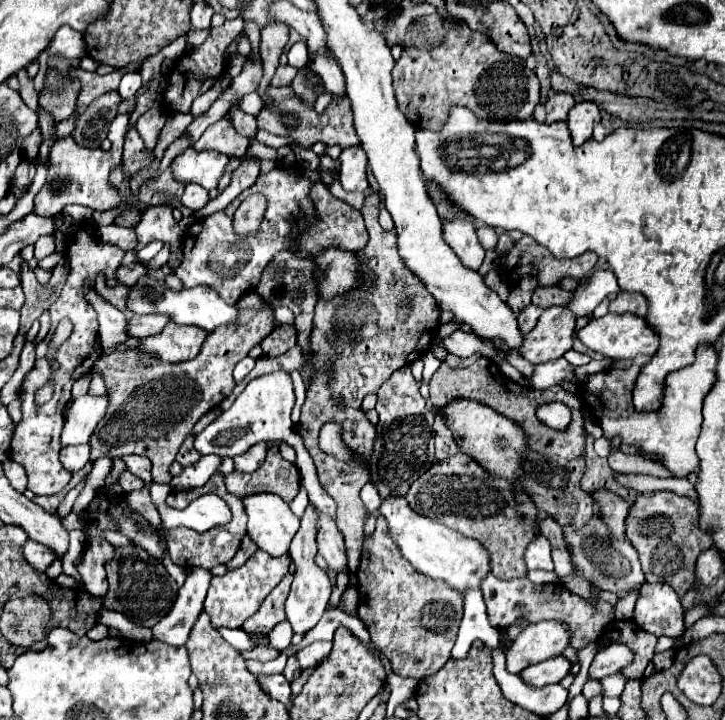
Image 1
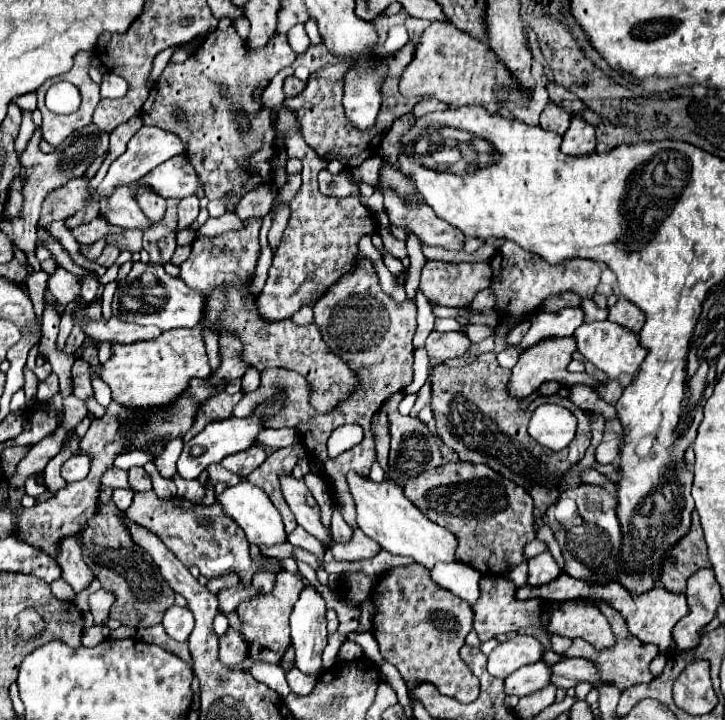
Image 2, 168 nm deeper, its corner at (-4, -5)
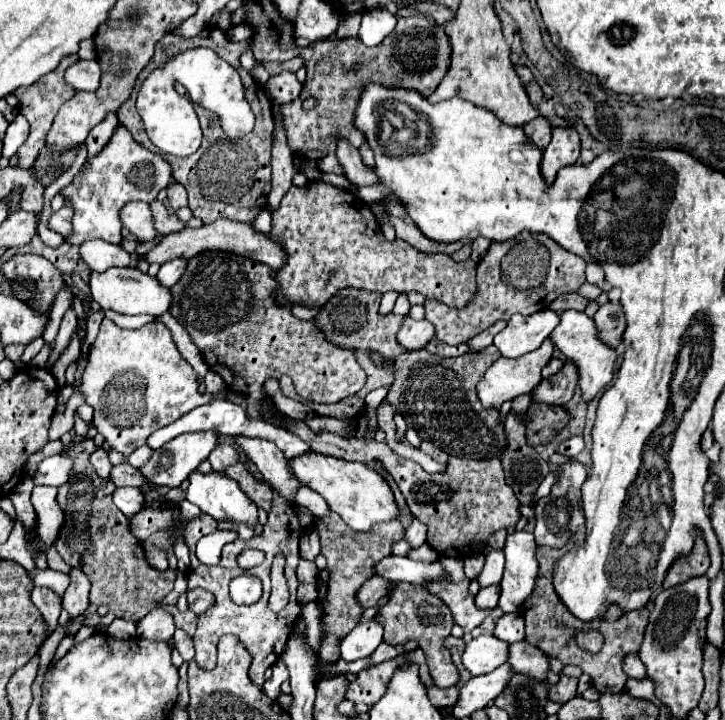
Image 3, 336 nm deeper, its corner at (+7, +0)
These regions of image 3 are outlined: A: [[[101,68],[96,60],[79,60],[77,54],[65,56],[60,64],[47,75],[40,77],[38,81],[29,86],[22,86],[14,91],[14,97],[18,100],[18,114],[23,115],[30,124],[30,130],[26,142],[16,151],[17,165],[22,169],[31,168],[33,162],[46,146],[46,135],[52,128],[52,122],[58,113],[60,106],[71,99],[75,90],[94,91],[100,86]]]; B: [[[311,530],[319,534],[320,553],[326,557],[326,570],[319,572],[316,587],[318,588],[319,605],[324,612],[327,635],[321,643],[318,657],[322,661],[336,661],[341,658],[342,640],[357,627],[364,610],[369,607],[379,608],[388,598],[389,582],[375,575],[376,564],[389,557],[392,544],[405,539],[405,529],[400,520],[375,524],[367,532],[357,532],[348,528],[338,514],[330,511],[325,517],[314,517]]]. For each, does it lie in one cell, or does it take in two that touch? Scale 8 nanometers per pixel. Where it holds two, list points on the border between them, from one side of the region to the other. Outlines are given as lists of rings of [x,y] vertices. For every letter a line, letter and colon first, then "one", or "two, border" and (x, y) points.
A: two, border (79, 60), (74, 61), (64, 72), (64, 79), (74, 90)
B: two, border (374, 573), (356, 592), (358, 602), (364, 609)

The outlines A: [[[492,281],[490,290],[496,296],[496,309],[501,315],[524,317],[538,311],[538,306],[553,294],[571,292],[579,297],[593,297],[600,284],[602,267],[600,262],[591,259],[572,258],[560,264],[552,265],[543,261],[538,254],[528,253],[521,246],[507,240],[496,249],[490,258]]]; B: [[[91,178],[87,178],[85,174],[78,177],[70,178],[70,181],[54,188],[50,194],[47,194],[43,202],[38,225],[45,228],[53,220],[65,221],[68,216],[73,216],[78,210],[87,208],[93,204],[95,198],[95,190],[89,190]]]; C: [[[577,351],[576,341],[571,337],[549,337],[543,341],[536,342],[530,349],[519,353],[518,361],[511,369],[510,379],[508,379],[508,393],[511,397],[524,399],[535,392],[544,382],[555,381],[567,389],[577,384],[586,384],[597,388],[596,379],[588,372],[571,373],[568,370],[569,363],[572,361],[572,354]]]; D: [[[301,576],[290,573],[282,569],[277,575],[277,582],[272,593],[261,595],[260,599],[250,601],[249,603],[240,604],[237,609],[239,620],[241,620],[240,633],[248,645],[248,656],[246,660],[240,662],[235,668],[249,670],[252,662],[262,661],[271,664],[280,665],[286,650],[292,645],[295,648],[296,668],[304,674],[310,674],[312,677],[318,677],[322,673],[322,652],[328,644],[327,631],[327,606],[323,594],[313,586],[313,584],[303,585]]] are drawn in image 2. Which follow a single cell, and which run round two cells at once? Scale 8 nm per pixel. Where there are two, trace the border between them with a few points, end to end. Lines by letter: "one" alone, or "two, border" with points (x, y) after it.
A: one
B: one
C: one
D: two, border (304, 586), (294, 601), (289, 614), (289, 636), (292, 644)

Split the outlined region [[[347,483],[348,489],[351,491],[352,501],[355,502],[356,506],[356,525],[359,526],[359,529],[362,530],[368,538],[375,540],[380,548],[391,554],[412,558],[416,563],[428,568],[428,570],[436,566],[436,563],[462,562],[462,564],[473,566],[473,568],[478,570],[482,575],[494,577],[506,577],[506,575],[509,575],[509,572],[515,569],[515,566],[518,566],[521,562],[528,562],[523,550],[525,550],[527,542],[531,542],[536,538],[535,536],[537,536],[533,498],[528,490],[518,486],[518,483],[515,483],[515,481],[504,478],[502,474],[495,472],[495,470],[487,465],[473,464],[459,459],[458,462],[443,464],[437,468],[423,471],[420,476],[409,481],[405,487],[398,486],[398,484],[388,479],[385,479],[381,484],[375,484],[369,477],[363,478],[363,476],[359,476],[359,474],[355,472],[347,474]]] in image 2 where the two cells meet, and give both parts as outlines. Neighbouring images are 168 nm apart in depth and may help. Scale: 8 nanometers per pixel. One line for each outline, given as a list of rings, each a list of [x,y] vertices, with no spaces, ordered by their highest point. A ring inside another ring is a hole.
[[[461,461],[426,470],[404,487],[408,500],[458,540],[457,558],[482,575],[506,577],[515,566],[528,562],[525,545],[537,536],[534,501],[518,483],[484,464]]]
[[[355,472],[347,474],[348,489],[351,491],[352,501],[356,506],[356,525],[368,538],[375,540],[379,547],[397,556],[412,558],[416,563],[425,566],[428,570],[436,566],[436,563],[460,562],[457,558],[458,540],[447,528],[438,526],[428,520],[411,500],[406,498],[404,487],[385,479],[381,484],[375,484],[369,477],[363,478]]]

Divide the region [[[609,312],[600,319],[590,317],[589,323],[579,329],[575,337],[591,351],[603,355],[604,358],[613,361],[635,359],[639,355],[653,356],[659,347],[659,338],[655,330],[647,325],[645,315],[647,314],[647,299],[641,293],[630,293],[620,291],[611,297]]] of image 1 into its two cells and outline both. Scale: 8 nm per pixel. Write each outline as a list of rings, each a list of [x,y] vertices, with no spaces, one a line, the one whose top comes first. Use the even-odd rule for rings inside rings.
[[[620,291],[611,297],[609,312],[614,314],[632,314],[637,317],[645,318],[647,314],[647,299],[641,293],[630,293],[628,291]]]
[[[607,313],[600,319],[590,317],[589,323],[583,329],[579,329],[575,337],[587,349],[596,351],[603,355],[604,358],[612,359],[613,361],[635,359],[639,355],[653,356],[659,347],[659,338],[655,334],[655,330],[647,325],[644,318],[632,314]]]

